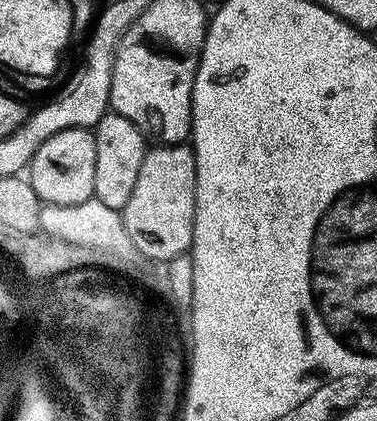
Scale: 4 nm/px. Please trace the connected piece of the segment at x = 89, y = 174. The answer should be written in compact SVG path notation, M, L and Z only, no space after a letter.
M72 128L47 138L47 142L43 142L39 150L35 150L35 158L27 169L27 179L35 190L37 199L54 208L75 206L93 198L95 138L92 131L87 128Z

